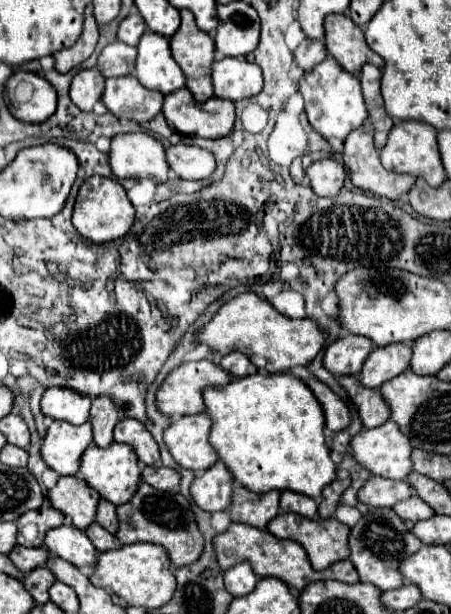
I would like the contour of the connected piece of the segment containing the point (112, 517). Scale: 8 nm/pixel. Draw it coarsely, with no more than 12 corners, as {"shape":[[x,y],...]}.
{"shape":[[100,499],[96,523],[114,535],[116,505]]}

